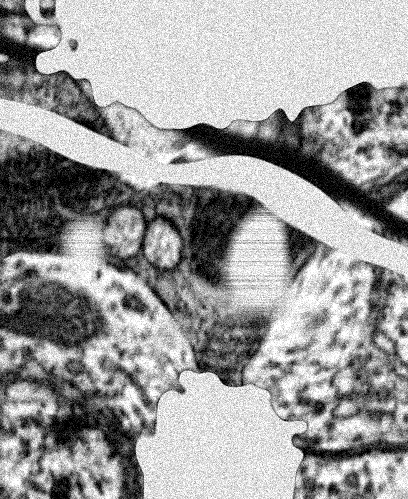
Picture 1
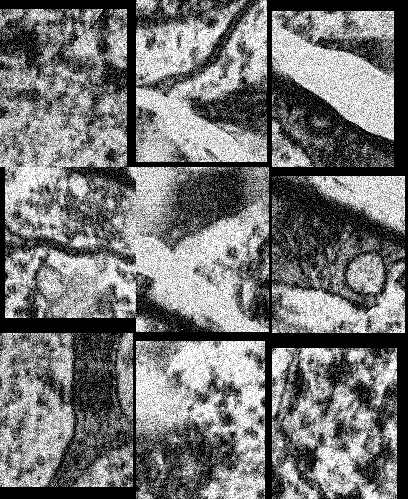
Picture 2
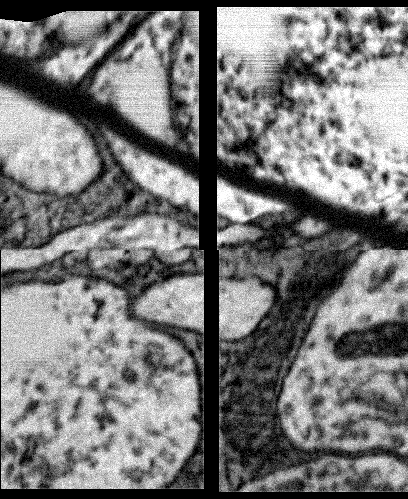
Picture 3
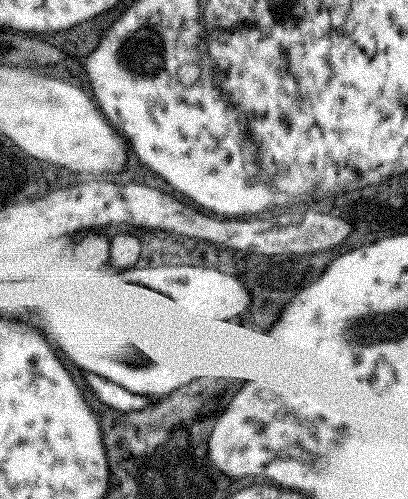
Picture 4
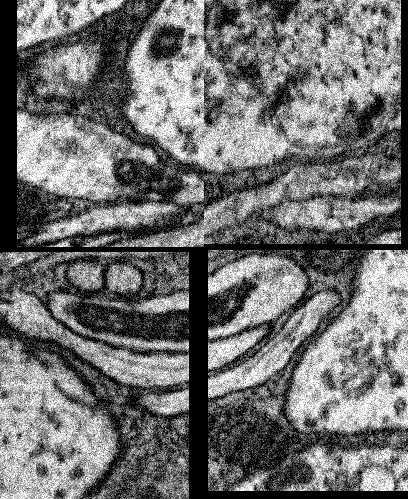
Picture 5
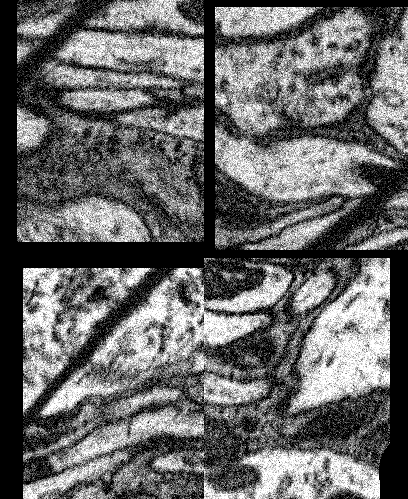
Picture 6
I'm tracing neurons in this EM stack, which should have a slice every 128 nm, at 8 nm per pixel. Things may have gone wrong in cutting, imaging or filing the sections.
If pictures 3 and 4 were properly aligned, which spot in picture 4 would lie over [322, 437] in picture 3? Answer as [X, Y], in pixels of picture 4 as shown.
[244, 468]

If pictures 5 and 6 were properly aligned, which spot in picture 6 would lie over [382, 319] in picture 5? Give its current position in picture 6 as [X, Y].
[338, 318]

